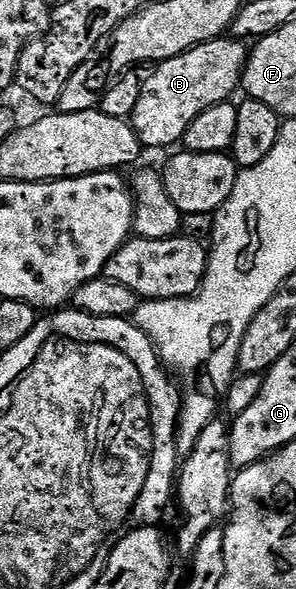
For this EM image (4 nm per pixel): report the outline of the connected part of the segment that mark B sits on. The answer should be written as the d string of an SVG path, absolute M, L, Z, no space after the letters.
M217 39L196 45L174 59L166 59L145 76L142 96L130 118L132 130L138 135L141 146L164 149L167 145L179 146L186 135L186 127L210 107L229 100L235 89L241 88L244 68L250 49L243 41Z

